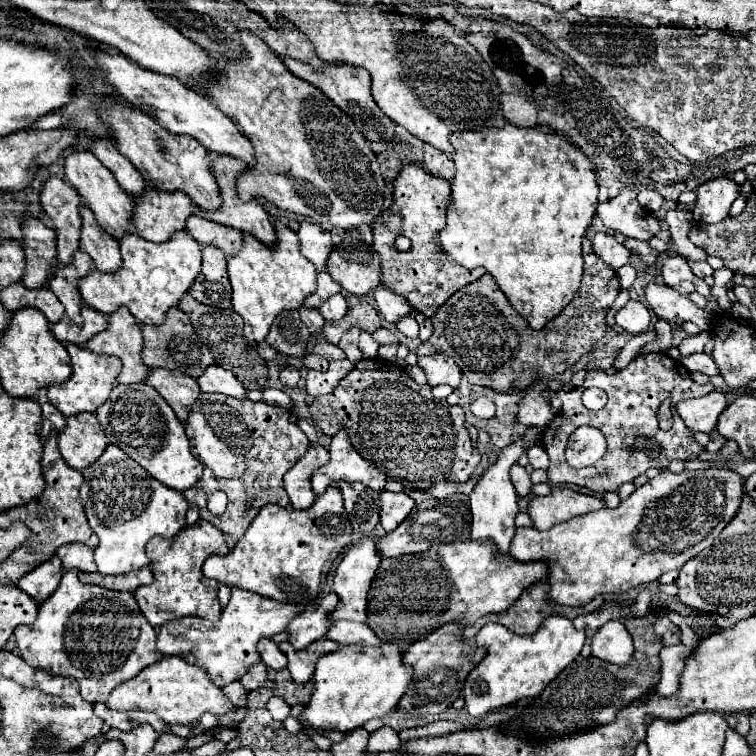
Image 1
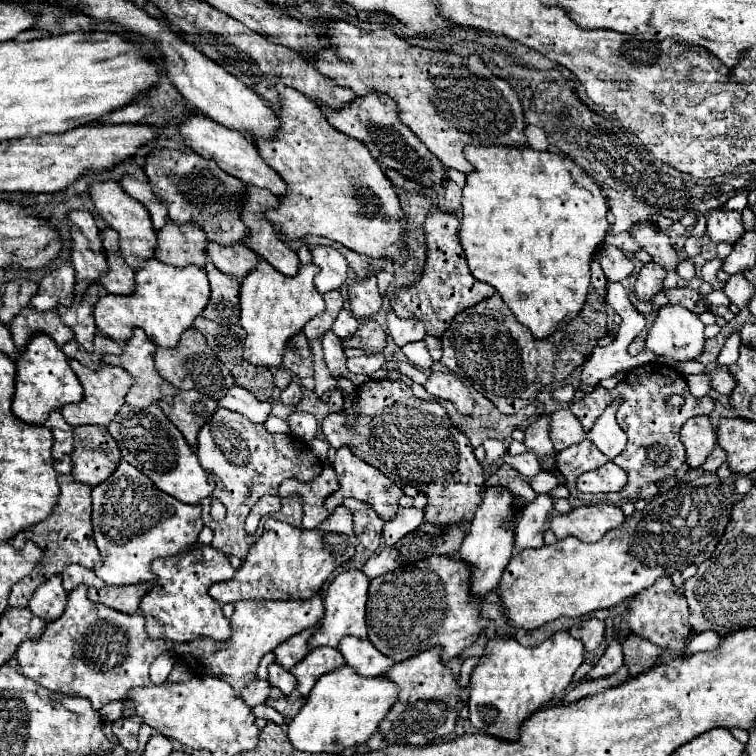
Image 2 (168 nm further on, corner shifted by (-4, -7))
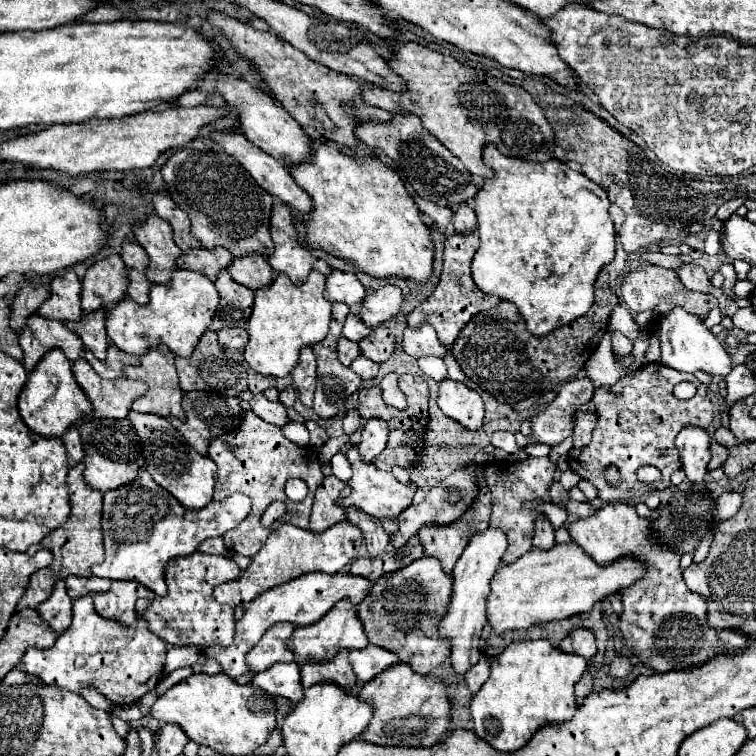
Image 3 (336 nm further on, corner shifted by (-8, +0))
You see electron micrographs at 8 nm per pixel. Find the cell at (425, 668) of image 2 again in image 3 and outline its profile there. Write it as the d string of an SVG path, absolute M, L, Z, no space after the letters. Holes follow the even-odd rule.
M403 663L389 667L371 683L359 689L359 699L375 707L375 715L361 739L373 745L399 745L399 747L431 747L441 741L449 727L451 701L447 699L445 685L429 675L415 675Z

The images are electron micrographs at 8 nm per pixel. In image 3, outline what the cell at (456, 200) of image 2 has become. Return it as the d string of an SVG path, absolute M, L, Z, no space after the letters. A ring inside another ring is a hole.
M463 203L463 207L457 207L457 213L453 215L453 227L455 233L473 233L477 227L477 219L469 203Z

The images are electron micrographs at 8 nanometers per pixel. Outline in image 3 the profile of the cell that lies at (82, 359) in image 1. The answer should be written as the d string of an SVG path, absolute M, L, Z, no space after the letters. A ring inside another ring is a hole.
M85 359L73 363L73 377L85 391L93 405L93 413L99 419L125 419L131 411L131 403L147 393L143 381L131 381L127 377L109 381L99 377Z

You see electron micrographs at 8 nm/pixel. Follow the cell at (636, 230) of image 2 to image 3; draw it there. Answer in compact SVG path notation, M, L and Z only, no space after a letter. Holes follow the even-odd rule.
M683 263L681 269L677 269L683 285L689 289L689 291L699 291L699 293L709 293L713 291L713 285L705 273L703 267L695 265L695 263Z

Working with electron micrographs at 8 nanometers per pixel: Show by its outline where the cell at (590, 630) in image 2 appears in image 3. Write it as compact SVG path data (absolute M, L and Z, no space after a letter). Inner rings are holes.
M579 629L579 631L573 631L569 637L565 637L561 643L559 643L559 651L563 653L575 653L575 655L581 655L585 659L591 659L597 651L597 641L595 641L595 635L587 629Z

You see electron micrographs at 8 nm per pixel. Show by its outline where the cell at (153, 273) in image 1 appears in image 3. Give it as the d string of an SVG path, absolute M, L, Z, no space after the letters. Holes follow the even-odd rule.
M175 269L171 283L153 285L149 295L151 301L143 307L131 299L123 299L109 311L107 335L111 343L135 357L145 355L151 347L157 345L167 345L179 357L191 357L201 335L209 329L219 305L219 293L213 281L195 271Z

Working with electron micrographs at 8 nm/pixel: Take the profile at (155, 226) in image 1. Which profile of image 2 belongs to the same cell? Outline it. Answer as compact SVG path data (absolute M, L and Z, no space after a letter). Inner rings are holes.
M167 220L167 224L157 230L155 258L171 266L197 264L205 268L205 244L207 236L197 226L197 222L191 220L185 224L177 224Z

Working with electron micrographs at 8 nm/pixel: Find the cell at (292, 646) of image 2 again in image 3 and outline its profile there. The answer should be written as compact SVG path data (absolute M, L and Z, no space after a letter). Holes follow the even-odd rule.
M275 623L273 627L269 627L259 643L245 657L249 671L261 673L275 663L291 661L291 651L287 651L287 639L291 639L293 631L295 625L291 623Z

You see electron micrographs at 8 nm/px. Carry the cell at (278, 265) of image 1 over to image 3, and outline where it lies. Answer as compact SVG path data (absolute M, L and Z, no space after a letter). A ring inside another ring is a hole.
M311 271L307 283L295 287L283 273L273 285L255 291L255 307L249 319L249 343L245 347L245 361L253 371L271 377L287 377L299 363L303 347L313 347L325 339L331 319L331 303L323 297L325 275Z

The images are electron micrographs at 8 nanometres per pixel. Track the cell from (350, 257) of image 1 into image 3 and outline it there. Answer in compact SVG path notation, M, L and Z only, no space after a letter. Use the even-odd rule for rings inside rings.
M385 285L367 295L361 309L361 321L371 329L379 327L395 319L401 313L401 305L403 305L401 289L397 285Z

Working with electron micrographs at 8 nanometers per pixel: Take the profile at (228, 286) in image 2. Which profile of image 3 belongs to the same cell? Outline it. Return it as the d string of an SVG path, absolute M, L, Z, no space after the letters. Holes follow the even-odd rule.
M223 271L223 275L219 275L219 279L215 281L215 287L221 295L219 301L219 311L215 313L215 319L211 323L211 331L221 331L225 327L247 327L247 321L251 317L253 311L253 299L255 293L243 285L239 285L237 281L231 279L231 275L227 271Z

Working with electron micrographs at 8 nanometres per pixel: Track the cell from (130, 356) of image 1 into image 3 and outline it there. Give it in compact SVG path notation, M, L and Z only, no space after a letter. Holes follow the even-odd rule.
M155 347L155 351L147 351L147 355L143 355L139 367L127 367L125 375L129 379L141 379L141 381L145 381L149 385L147 395L135 399L133 411L163 415L163 417L177 417L177 419L185 421L185 413L181 409L183 391L179 389L177 371L175 371L175 363L173 361L175 361L175 355L171 355L171 351L167 351L167 347Z

